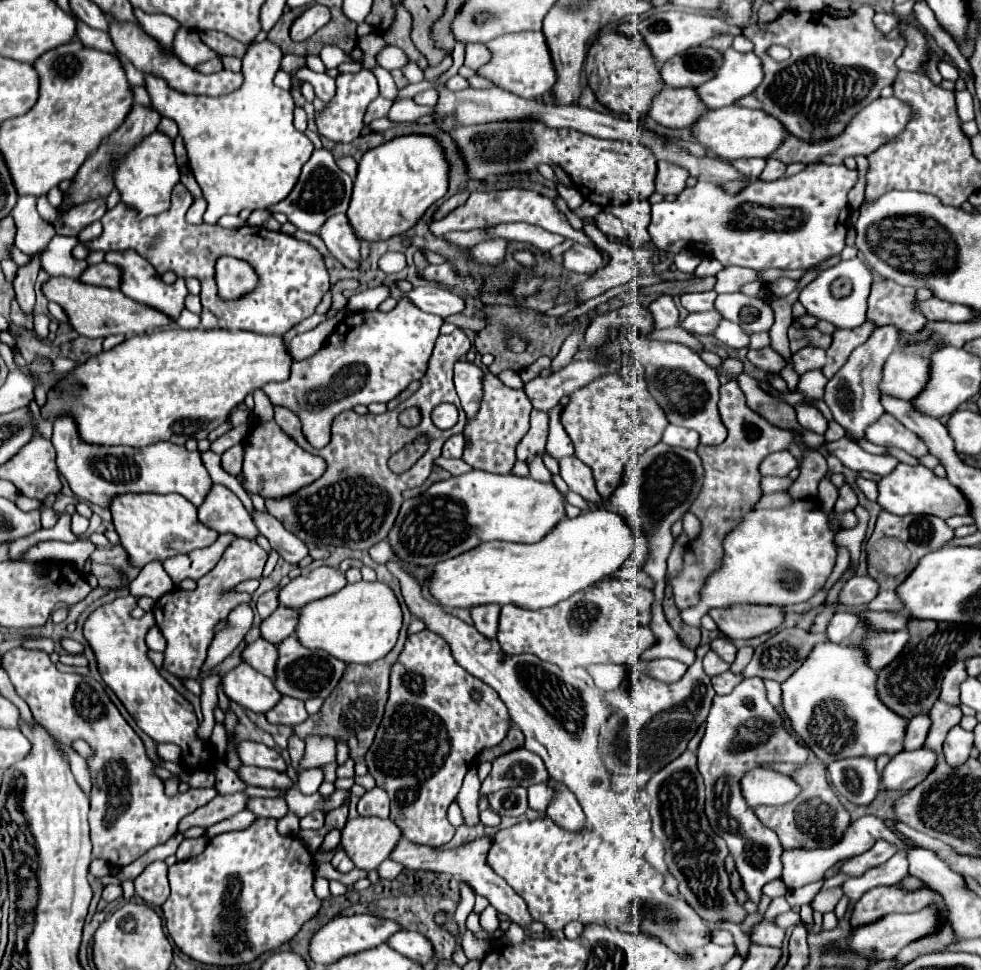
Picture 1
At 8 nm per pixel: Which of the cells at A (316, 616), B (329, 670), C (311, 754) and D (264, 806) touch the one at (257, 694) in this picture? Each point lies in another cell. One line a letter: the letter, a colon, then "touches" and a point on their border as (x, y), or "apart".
A: apart
B: touches (276, 688)
C: apart
D: apart

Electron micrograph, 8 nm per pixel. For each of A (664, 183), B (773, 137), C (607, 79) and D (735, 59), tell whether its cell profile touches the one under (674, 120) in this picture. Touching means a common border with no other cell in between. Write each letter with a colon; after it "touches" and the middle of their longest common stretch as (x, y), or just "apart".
A: apart
B: touches (698, 118)
C: touches (651, 100)
D: touches (699, 99)

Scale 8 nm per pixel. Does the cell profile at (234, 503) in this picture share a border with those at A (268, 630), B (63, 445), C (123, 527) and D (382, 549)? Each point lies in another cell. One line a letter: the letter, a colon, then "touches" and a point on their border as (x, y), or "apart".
A: apart
B: touches (206, 494)
C: touches (204, 524)
D: apart

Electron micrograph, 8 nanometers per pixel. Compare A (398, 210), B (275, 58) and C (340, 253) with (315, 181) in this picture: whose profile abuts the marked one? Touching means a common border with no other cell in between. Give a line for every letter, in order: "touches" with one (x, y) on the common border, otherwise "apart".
A: touches (350, 196)
B: touches (295, 183)
C: touches (334, 214)

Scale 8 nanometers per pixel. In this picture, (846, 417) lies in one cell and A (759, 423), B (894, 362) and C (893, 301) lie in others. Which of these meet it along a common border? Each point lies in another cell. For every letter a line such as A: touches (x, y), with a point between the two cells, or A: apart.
A: apart
B: touches (882, 371)
C: touches (890, 324)

